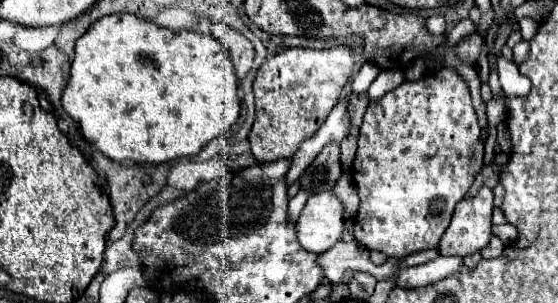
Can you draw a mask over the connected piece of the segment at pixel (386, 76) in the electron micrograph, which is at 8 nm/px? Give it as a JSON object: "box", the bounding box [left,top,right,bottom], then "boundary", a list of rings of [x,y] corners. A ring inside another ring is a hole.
{"box":[368,71,406,101],"boundary":[[[380,71],[380,75],[374,79],[374,83],[368,89],[370,101],[378,101],[380,97],[384,97],[388,91],[396,89],[404,81],[406,81],[404,71]]]}

